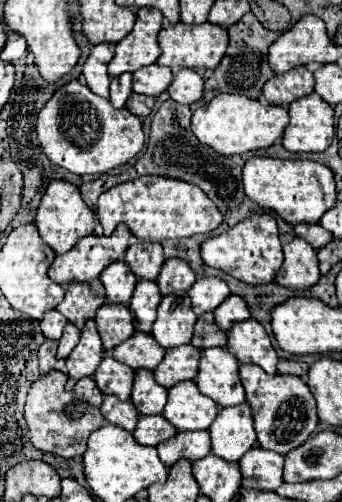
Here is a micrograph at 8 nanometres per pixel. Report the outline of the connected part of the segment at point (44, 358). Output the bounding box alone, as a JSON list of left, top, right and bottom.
[37,339,67,375]

